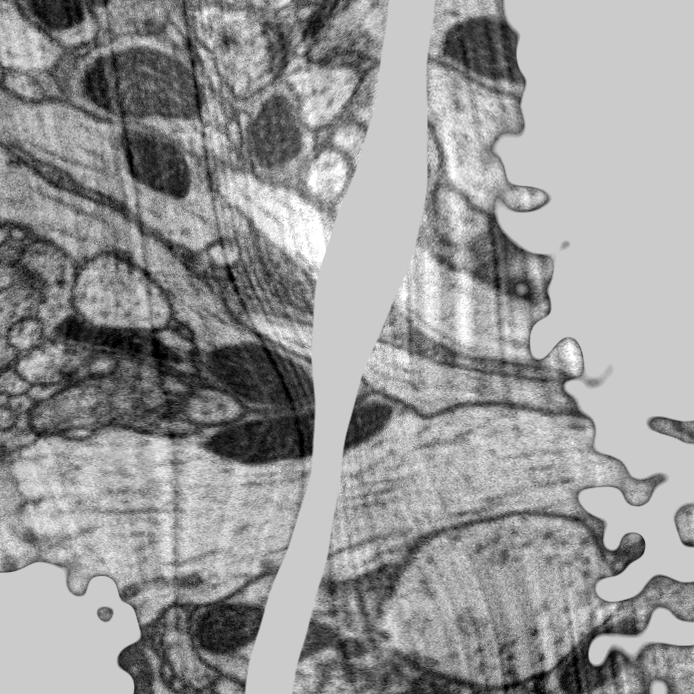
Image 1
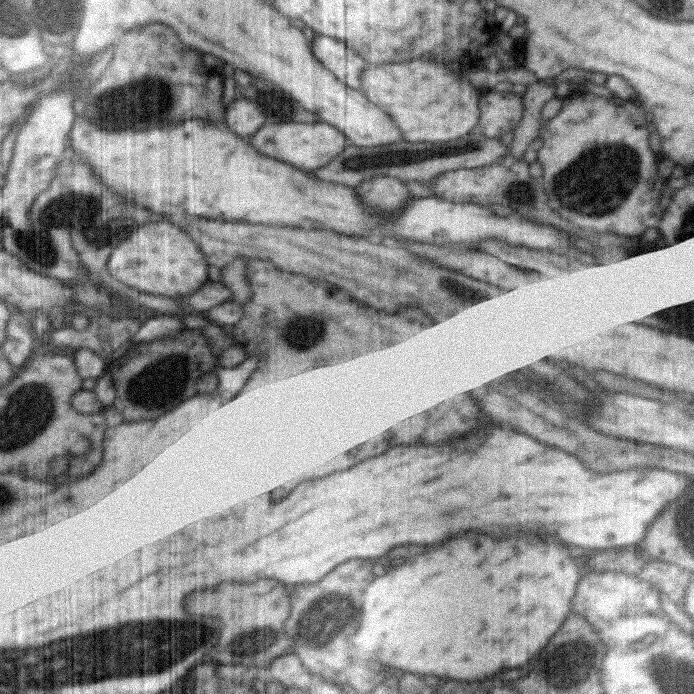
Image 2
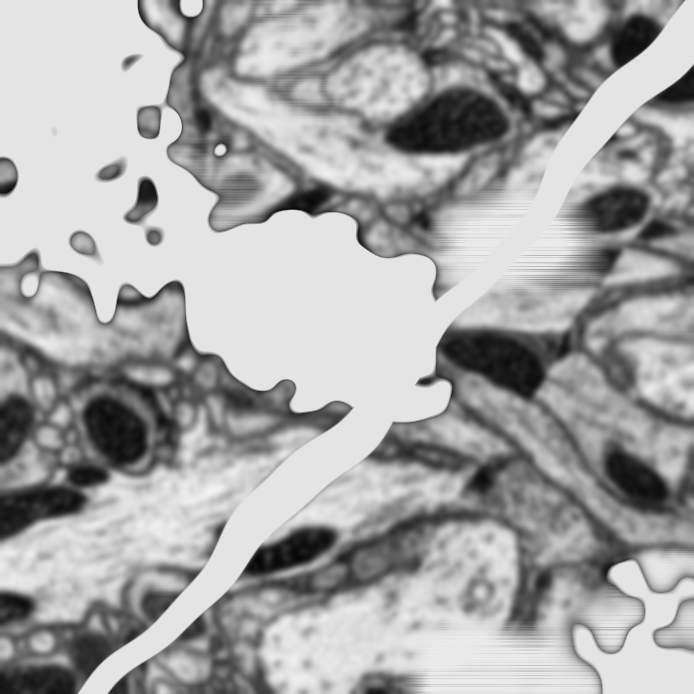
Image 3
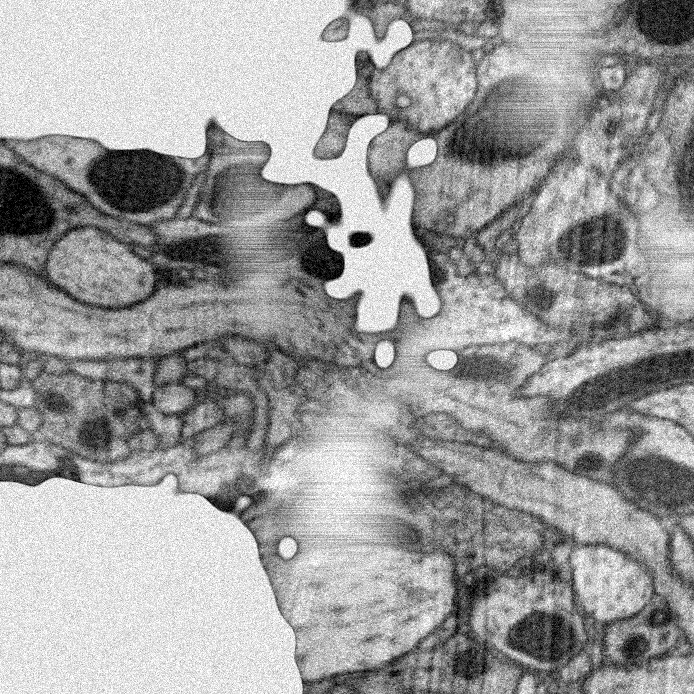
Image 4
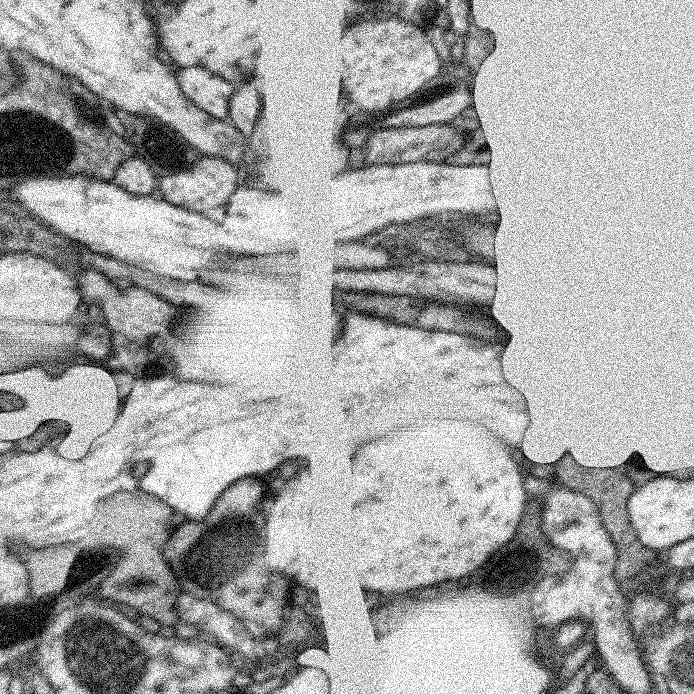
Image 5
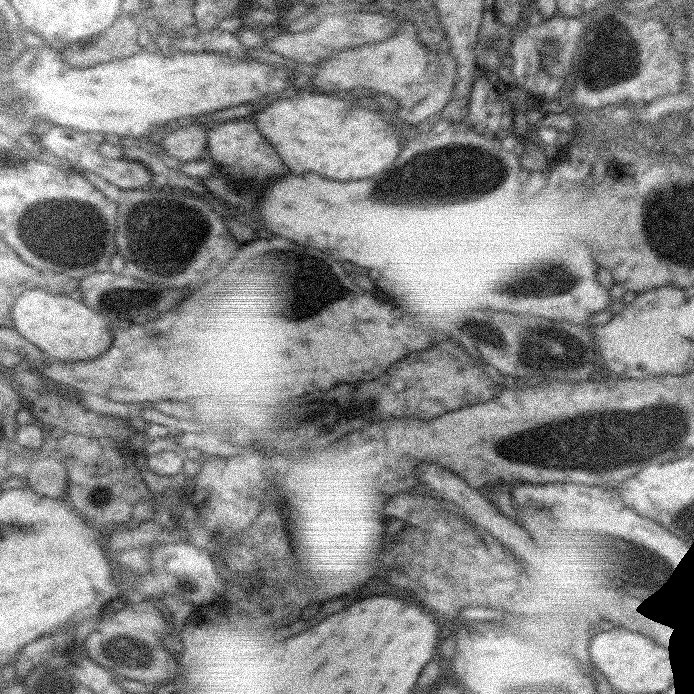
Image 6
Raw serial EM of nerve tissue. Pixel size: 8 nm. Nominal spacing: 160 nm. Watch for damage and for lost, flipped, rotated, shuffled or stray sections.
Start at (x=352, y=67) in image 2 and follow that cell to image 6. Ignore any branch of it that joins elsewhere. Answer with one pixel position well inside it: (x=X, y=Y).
(x=246, y=159)

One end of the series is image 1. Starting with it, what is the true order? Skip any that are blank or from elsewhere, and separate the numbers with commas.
1, 5, 2, 3, 4, 6

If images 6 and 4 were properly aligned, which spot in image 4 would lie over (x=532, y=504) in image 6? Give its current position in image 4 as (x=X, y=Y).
(x=561, y=452)

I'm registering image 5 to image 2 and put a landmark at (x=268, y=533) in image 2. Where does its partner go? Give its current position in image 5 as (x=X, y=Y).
(x=144, y=454)

